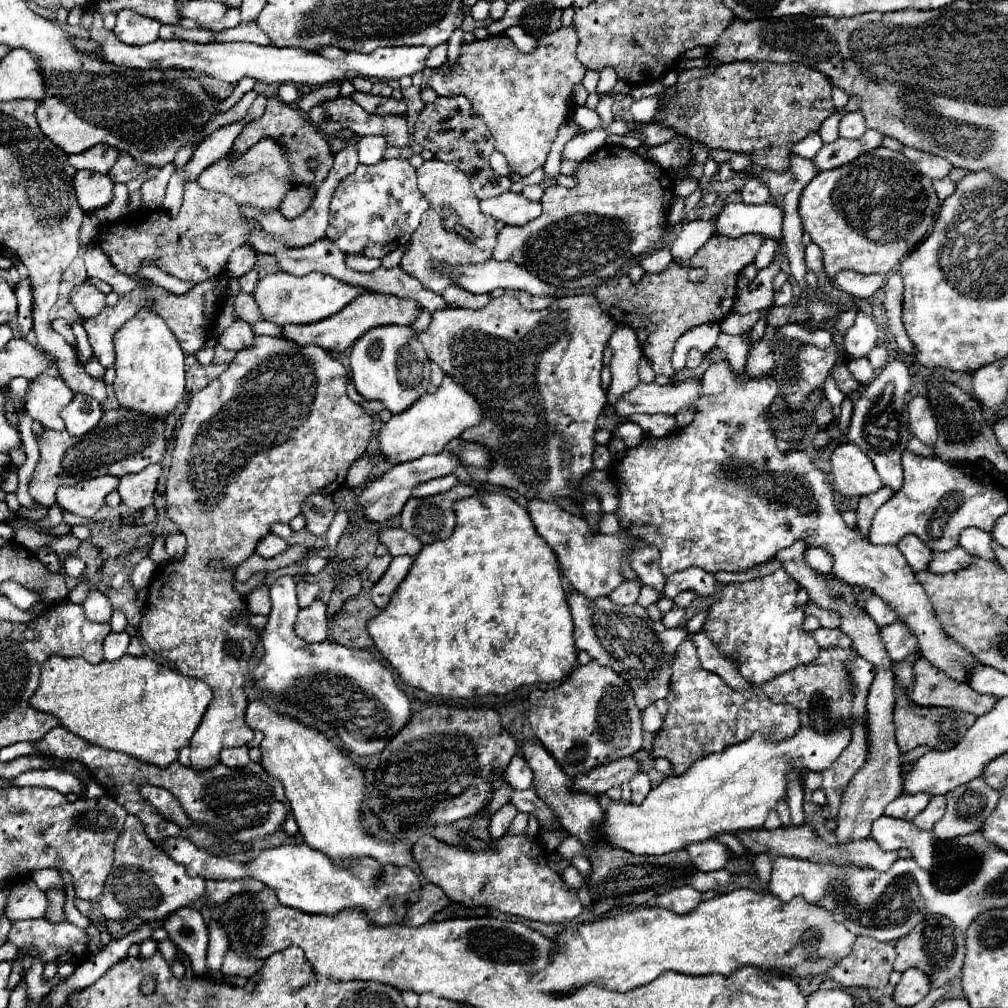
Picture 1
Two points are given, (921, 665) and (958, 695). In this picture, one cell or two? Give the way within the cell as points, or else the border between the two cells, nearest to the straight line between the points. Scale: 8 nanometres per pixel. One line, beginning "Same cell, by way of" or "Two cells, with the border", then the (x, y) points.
Same cell, by way of (937, 679)

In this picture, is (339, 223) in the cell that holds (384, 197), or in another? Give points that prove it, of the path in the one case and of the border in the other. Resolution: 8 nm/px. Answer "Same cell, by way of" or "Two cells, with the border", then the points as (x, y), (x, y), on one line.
Same cell, by way of (378, 202), (347, 214)

